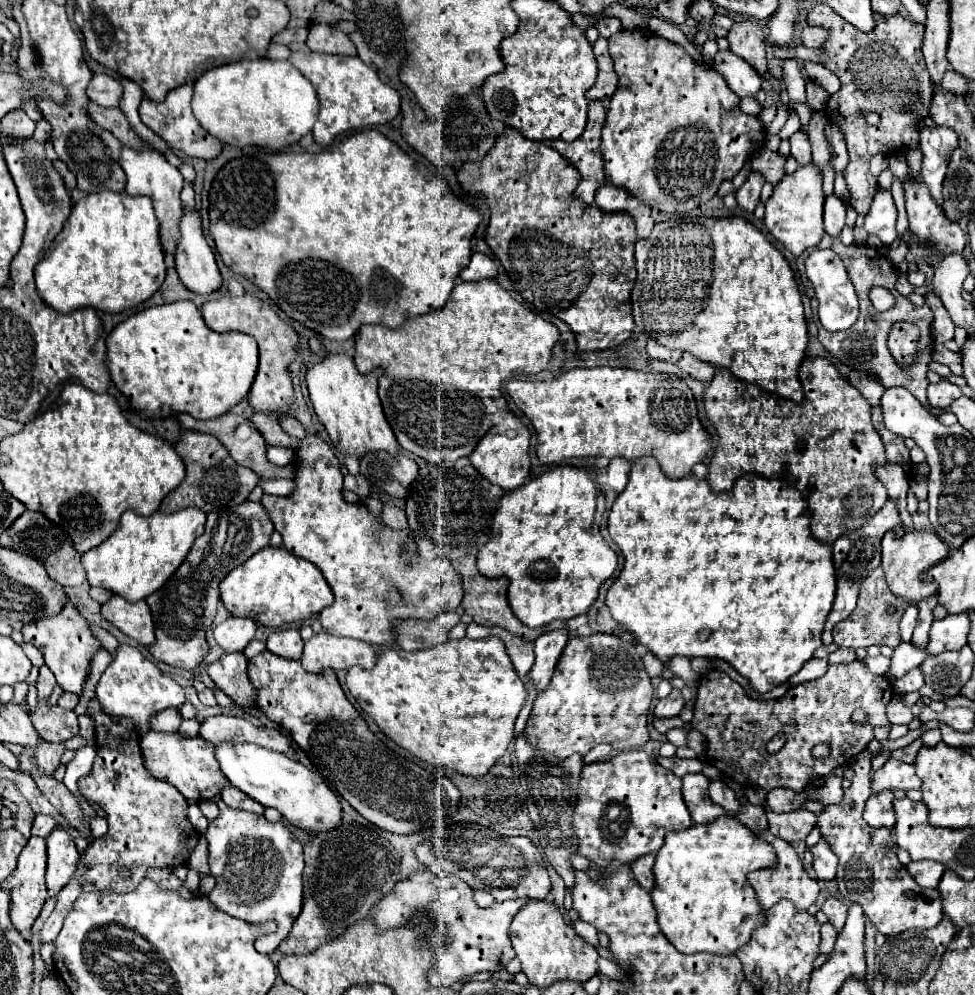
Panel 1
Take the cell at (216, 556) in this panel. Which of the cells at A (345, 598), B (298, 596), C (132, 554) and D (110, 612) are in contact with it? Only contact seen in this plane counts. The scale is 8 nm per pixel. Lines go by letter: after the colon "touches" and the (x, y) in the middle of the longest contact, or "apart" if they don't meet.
A: touches (267, 514)
B: touches (237, 566)
C: touches (183, 560)
D: touches (152, 622)

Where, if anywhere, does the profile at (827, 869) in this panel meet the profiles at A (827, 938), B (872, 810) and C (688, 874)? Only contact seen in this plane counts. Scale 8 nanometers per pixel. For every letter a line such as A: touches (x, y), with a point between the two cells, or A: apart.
A: apart
B: apart
C: apart

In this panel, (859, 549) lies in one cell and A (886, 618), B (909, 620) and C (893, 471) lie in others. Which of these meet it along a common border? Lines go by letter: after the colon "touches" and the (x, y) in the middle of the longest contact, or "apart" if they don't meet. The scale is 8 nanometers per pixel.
A: touches (854, 607)
B: apart
C: touches (897, 513)

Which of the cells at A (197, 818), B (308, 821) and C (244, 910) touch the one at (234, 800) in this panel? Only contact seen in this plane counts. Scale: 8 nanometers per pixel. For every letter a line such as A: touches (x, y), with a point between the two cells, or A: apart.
A: apart
B: touches (247, 795)
C: touches (244, 810)

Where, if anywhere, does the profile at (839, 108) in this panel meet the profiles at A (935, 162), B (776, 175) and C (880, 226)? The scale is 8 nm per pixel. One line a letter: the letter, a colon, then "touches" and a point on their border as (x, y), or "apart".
A: touches (918, 138)
B: apart
C: touches (871, 202)

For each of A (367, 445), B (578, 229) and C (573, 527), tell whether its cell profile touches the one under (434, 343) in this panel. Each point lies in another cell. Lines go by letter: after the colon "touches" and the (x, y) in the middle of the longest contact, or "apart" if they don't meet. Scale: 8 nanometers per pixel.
A: touches (379, 399)
B: touches (530, 309)
C: touches (518, 486)

